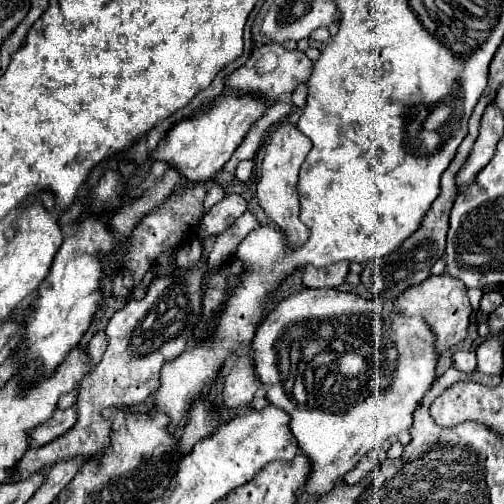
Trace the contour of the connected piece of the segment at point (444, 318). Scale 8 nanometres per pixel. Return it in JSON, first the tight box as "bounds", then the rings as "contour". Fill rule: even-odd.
{"bounds":[393,272,471,354],"contour":[[[443,272],[439,276],[431,274],[421,284],[417,284],[413,288],[407,288],[395,300],[393,306],[395,306],[395,312],[403,314],[403,316],[425,316],[427,324],[435,330],[439,354],[443,350],[447,350],[449,346],[459,344],[467,334],[469,316],[471,316],[471,304],[469,304],[469,298],[467,298],[467,288],[465,288],[465,284],[461,284],[461,280],[449,276],[447,272]]]}

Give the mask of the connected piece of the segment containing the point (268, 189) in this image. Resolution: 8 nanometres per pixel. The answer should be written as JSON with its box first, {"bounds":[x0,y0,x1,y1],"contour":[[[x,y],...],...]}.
{"bounds":[257,124,311,248],"contour":[[[281,124],[269,140],[269,146],[265,148],[265,158],[261,166],[261,180],[257,184],[257,198],[259,206],[265,210],[267,218],[275,222],[287,236],[289,244],[293,248],[299,248],[307,242],[307,226],[299,220],[299,196],[297,196],[297,178],[299,178],[299,166],[303,164],[305,156],[309,154],[311,144],[301,132],[295,128],[295,124]]]}

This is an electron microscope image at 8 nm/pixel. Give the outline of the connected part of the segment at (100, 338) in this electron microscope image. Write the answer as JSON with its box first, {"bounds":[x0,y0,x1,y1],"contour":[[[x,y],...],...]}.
{"bounds":[89,330,107,364],"contour":[[[99,330],[91,342],[89,342],[89,356],[91,356],[91,362],[97,364],[101,358],[103,358],[103,352],[107,350],[107,336],[105,336],[105,330]]]}

